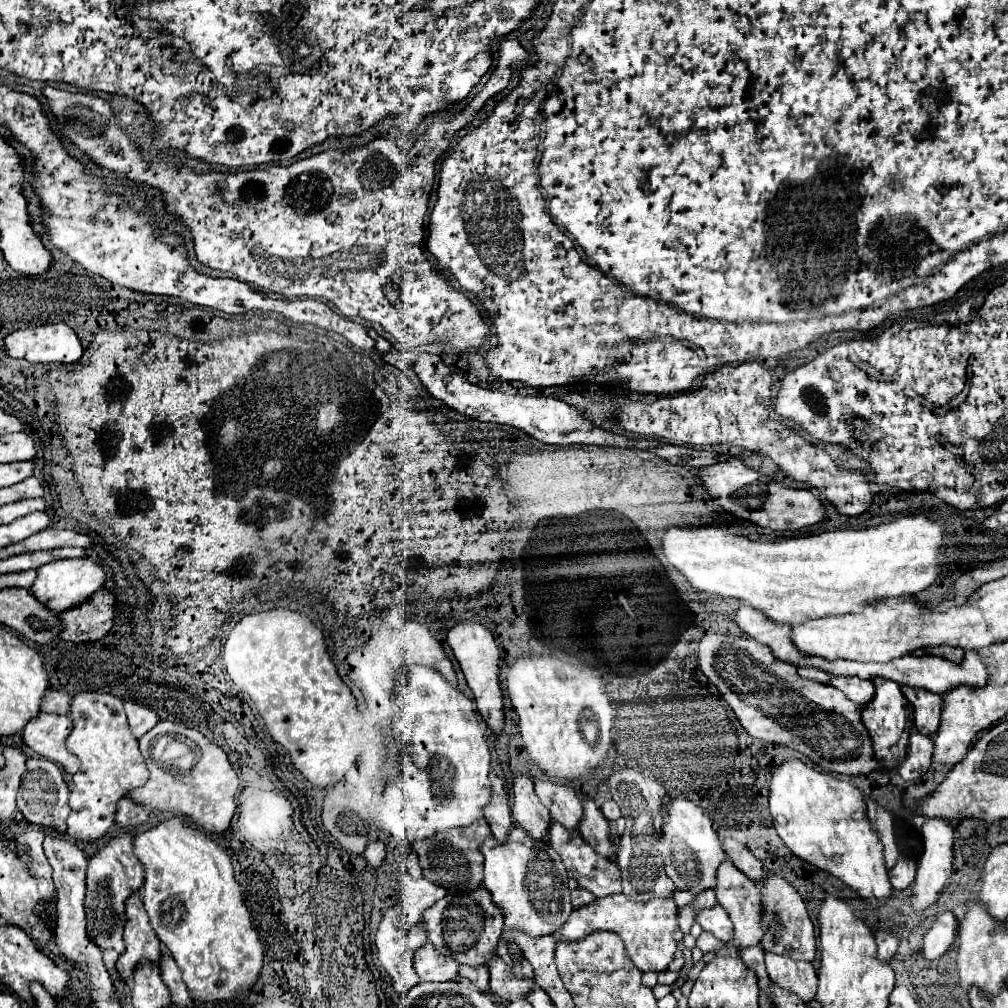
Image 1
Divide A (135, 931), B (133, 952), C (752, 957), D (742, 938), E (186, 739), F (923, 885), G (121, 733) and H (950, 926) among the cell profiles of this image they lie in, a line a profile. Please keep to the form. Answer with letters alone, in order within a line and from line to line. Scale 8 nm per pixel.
A B
C
D
E
F
G
H

